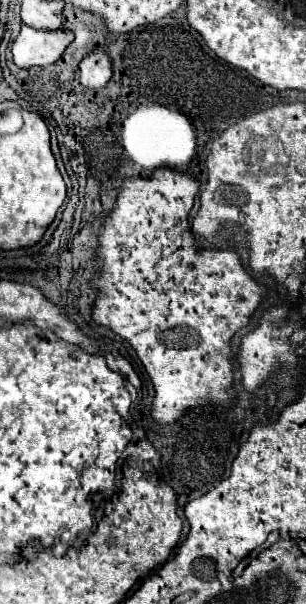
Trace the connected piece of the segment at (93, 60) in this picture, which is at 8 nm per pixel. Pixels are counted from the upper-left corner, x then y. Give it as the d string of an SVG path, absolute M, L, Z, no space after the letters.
M96 49L80 61L80 83L88 91L98 91L108 85L112 77L112 65L102 49Z

